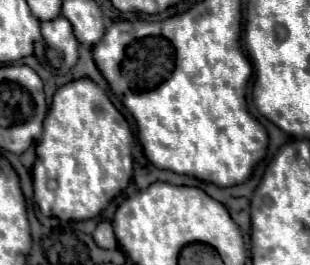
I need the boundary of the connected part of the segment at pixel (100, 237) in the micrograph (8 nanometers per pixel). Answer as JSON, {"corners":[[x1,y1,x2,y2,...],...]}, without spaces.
{"corners":[[100,221,96,231,94,231,94,241,98,243,98,247,102,249,116,249,118,247,118,241,114,237,114,231,112,231,112,223,110,221]]}

